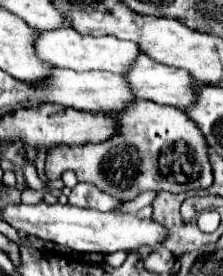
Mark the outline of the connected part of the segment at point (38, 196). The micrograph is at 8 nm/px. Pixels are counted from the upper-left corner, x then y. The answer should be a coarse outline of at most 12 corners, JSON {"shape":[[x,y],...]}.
{"shape":[[25,189],[23,204],[36,204],[43,200],[46,190]]}

